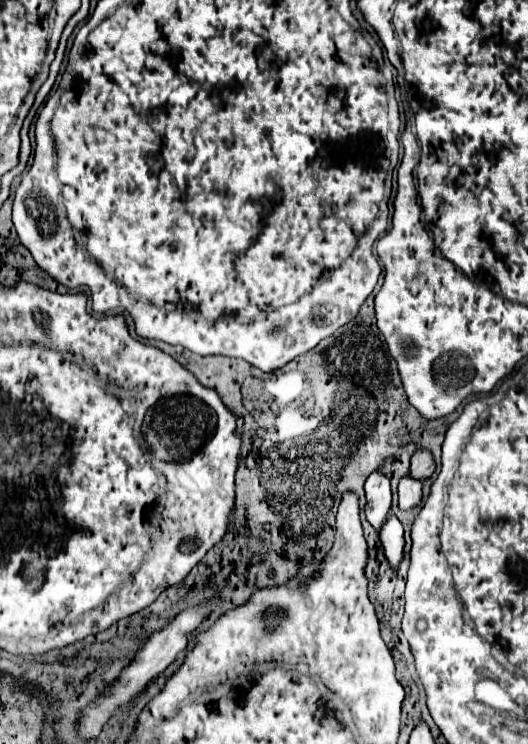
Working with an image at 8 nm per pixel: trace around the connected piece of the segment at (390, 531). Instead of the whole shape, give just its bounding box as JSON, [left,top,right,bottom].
[380,511,404,571]

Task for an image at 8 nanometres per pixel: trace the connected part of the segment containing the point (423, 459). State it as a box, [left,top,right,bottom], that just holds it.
[410,449,436,479]

